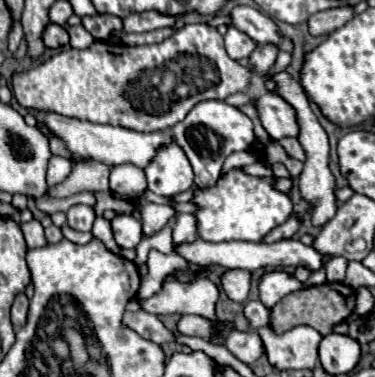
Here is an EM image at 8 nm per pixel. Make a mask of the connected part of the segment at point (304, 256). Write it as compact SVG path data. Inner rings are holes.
M288 238L288 240L278 240L272 244L266 242L206 242L206 240L194 240L194 242L184 242L174 246L174 252L180 254L186 262L196 264L196 266L224 266L224 268L244 268L244 270L268 270L268 268L296 268L296 266L306 266L310 270L318 270L322 266L320 254L312 250L312 246L302 244L300 240Z

